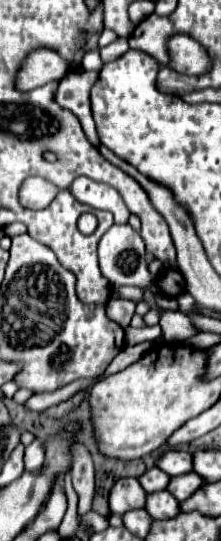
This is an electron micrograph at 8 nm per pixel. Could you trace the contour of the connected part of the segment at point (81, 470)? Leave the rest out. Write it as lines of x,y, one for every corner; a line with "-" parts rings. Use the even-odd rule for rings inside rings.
76,444
74,448
74,466
72,466
72,486
78,494
78,514
90,510
94,494
94,464
86,446

